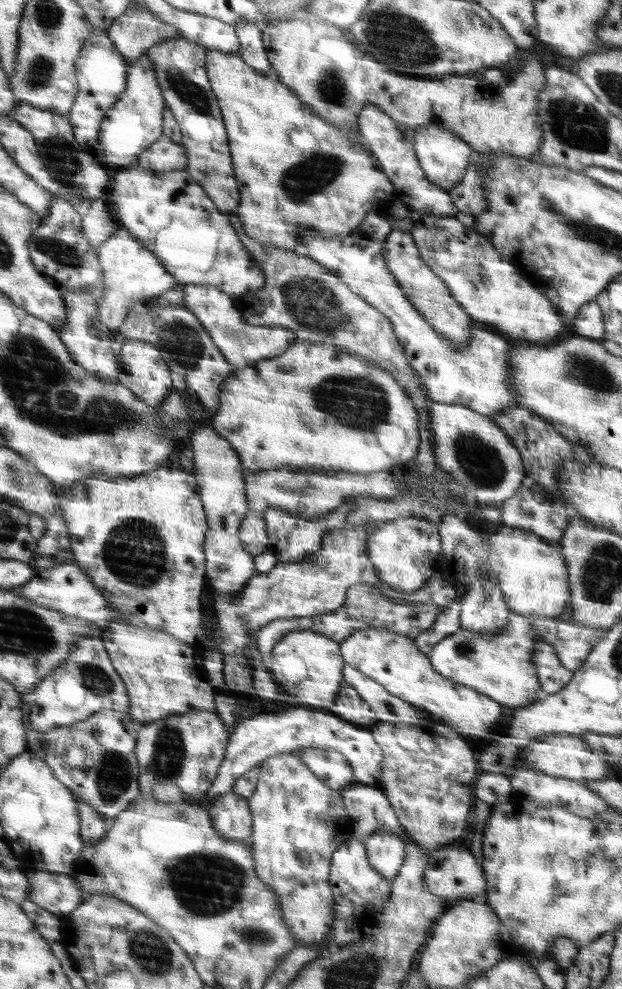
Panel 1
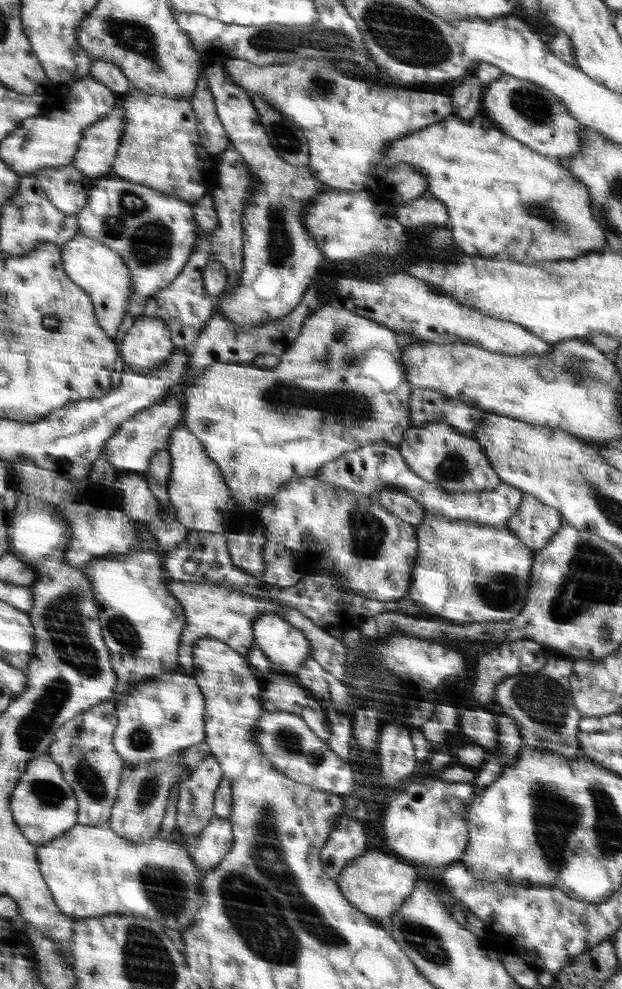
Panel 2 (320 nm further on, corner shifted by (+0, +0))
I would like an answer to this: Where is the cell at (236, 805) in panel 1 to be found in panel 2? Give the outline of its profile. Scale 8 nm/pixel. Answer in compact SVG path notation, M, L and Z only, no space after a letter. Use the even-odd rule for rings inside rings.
M214 816L193 840L189 855L202 871L209 872L220 864L233 846L233 825L228 818Z

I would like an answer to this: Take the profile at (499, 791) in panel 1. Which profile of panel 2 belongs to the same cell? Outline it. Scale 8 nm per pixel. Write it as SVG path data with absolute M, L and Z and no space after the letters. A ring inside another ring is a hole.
M425 778L423 783L411 783L402 794L390 803L384 815L387 845L402 858L430 866L457 862L469 844L467 810L455 813L445 802L445 798L455 796L463 800L468 808L468 800L474 794L474 782L444 782Z

